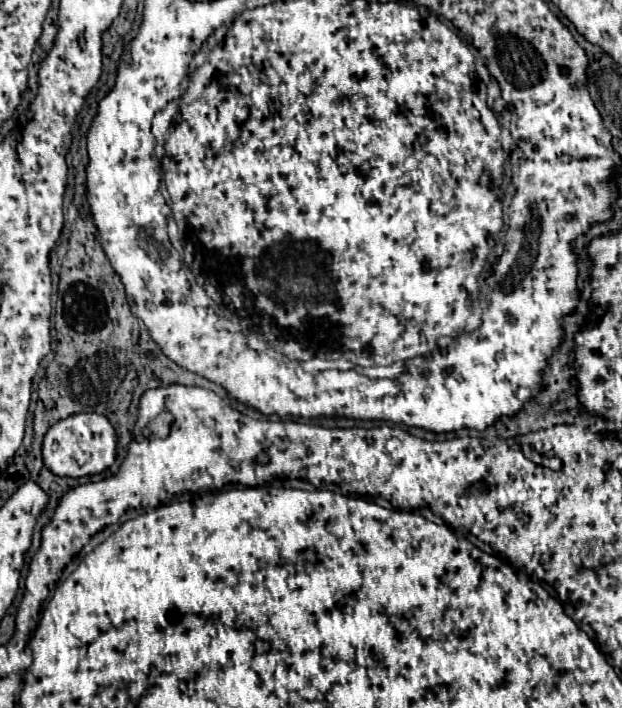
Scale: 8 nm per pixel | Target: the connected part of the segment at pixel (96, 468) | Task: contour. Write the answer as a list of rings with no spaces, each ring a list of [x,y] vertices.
[[[73,414],[49,428],[43,440],[43,462],[57,476],[83,478],[101,474],[111,468],[117,456],[117,432],[107,416],[101,414]]]

